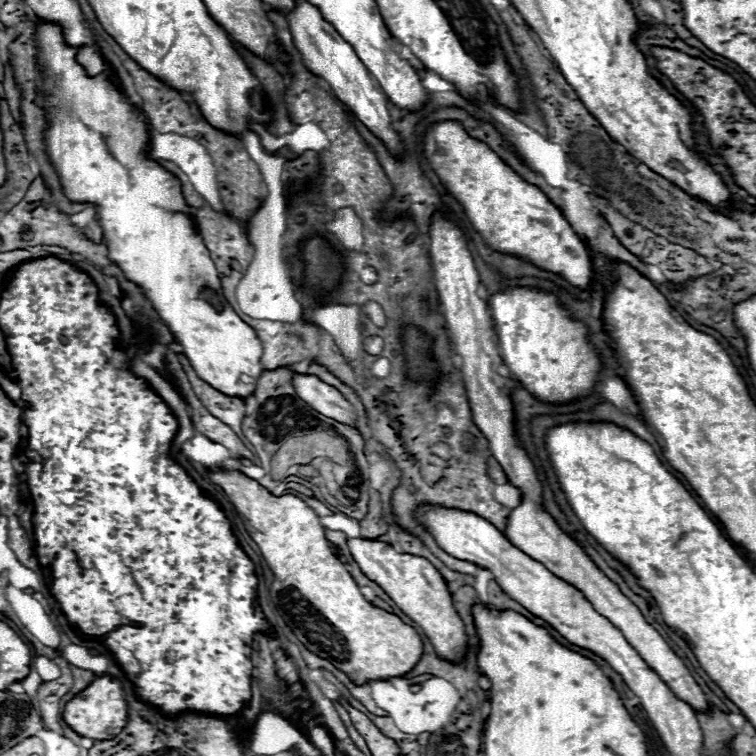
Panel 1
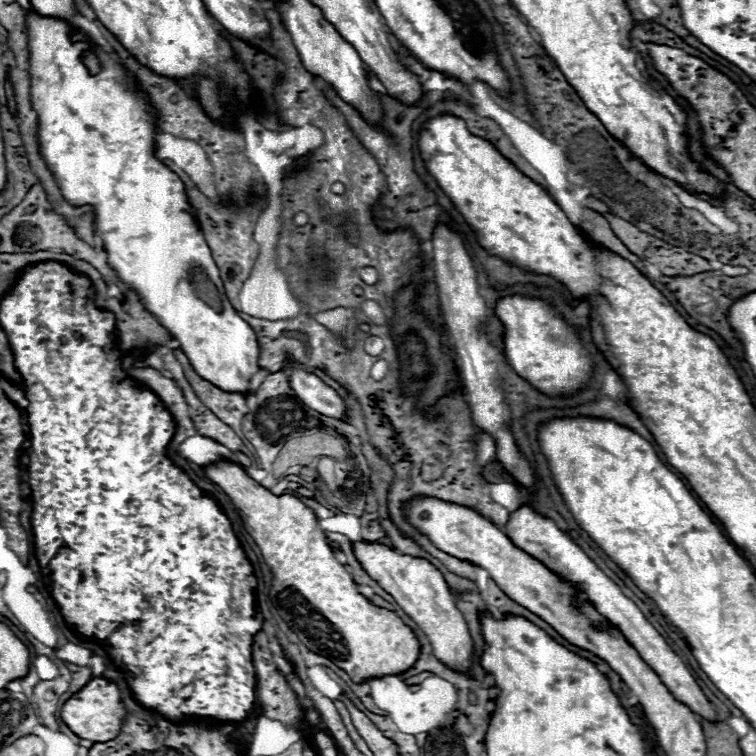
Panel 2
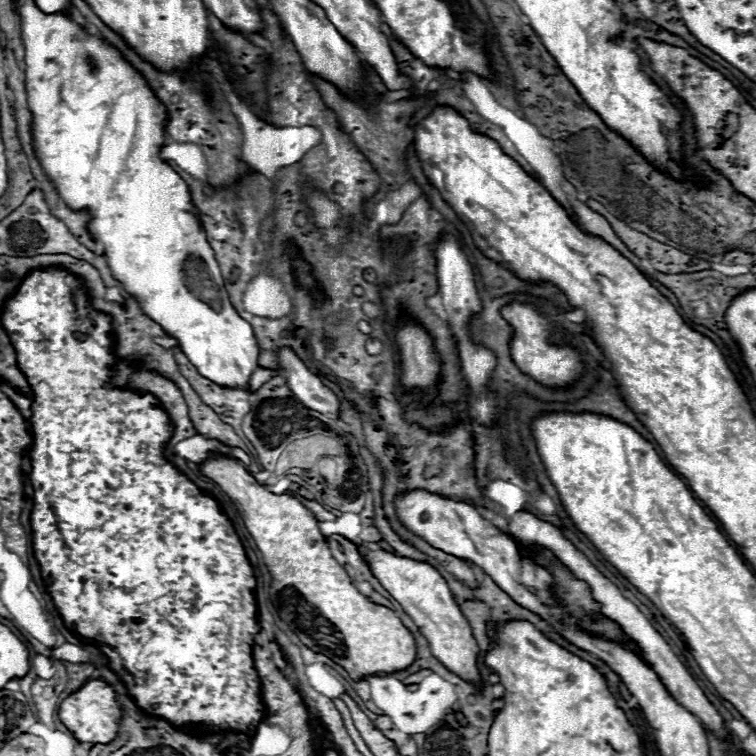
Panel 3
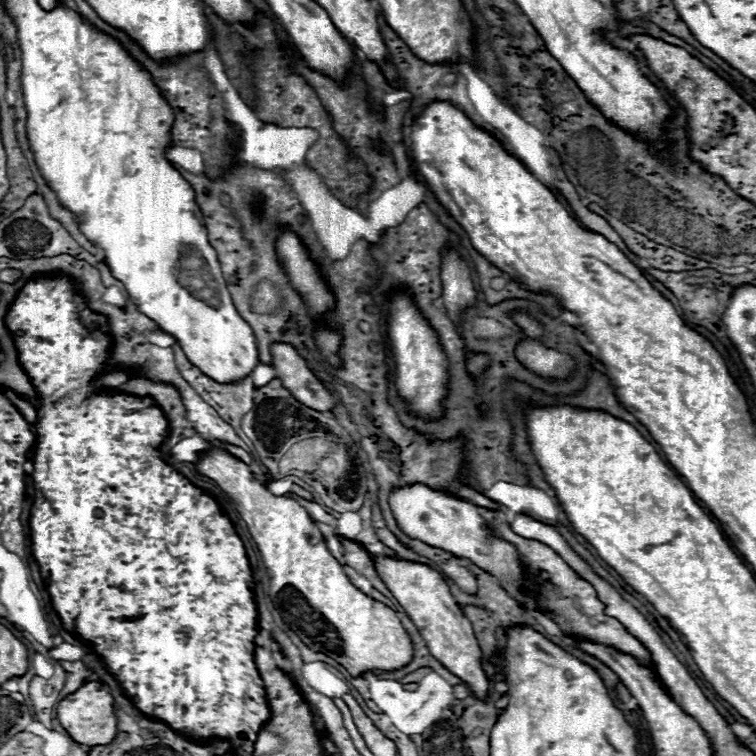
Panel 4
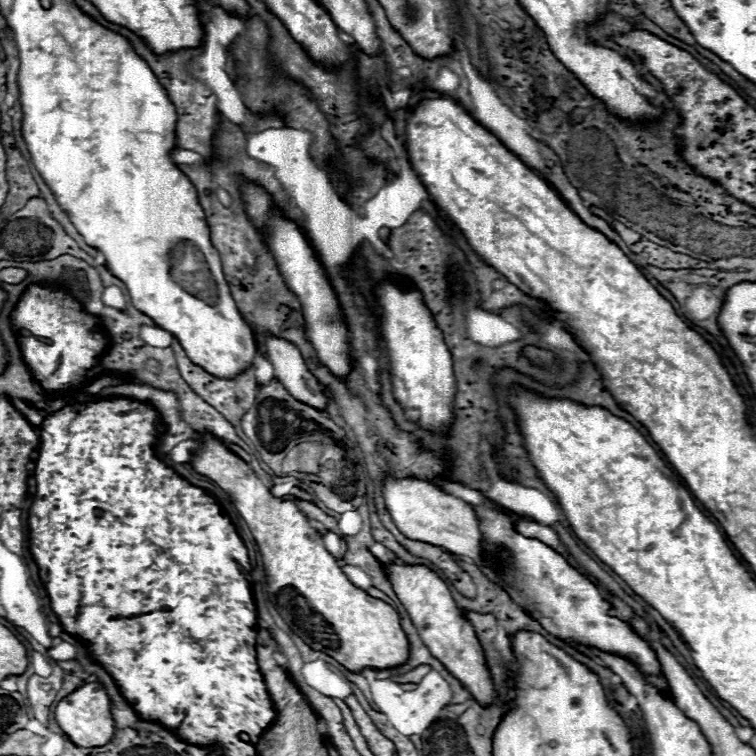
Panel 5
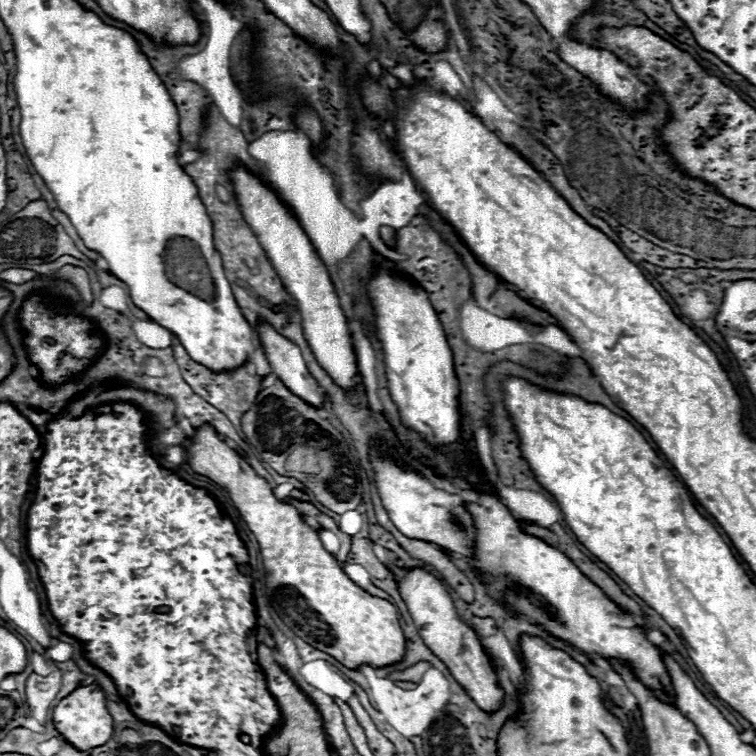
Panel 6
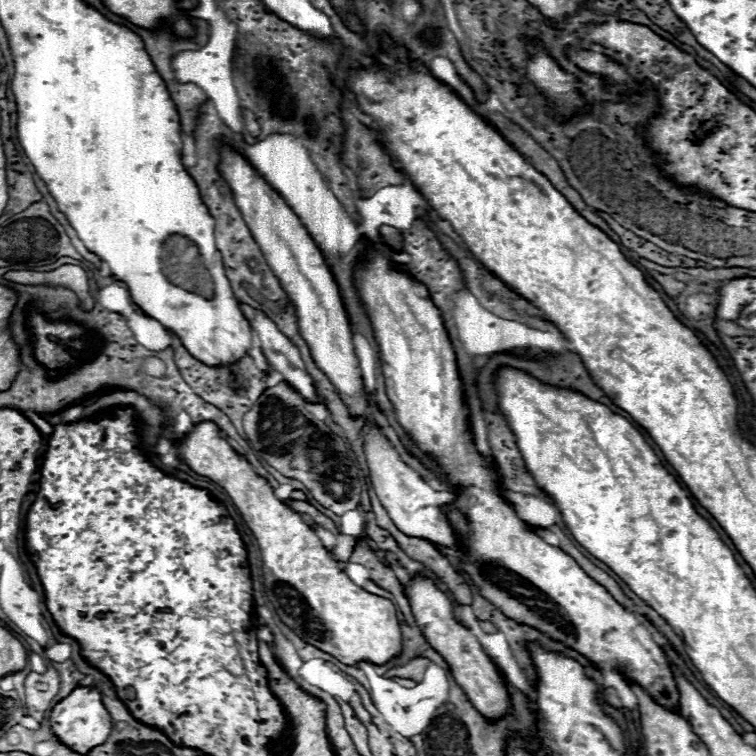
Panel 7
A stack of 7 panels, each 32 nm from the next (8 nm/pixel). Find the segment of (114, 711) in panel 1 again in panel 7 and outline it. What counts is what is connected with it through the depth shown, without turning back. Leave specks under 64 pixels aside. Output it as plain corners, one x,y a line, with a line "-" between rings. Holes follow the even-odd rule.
80,686
72,690
70,696
60,700
52,708
50,724
56,738
80,754
86,754
90,748
104,744
112,732
112,718
102,702
102,694
94,686

